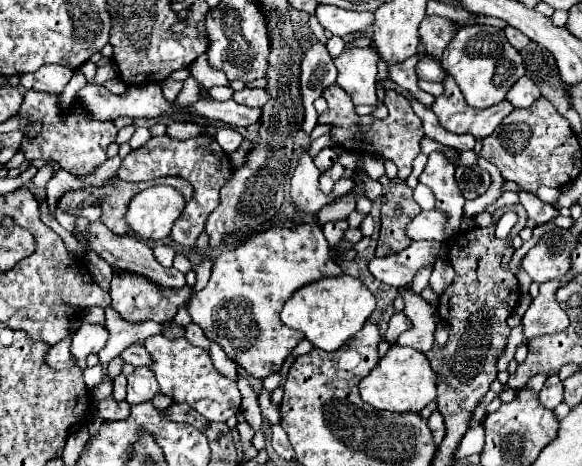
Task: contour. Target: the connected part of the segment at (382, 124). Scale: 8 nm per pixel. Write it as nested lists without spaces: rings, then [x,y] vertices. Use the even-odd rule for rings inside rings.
[[[336,83],[326,87],[322,97],[326,99],[328,109],[322,115],[318,115],[318,123],[332,127],[330,137],[336,147],[342,147],[342,149],[354,151],[354,153],[360,153],[360,151],[374,153],[374,155],[378,153],[382,159],[392,159],[398,167],[398,179],[402,179],[402,181],[412,173],[412,161],[420,153],[420,139],[424,137],[424,131],[422,131],[422,119],[412,111],[412,105],[404,95],[400,95],[394,89],[386,91],[386,99],[384,99],[384,105],[388,107],[386,119],[358,115],[354,111],[354,103],[346,95],[346,91],[342,87],[338,87]]]

